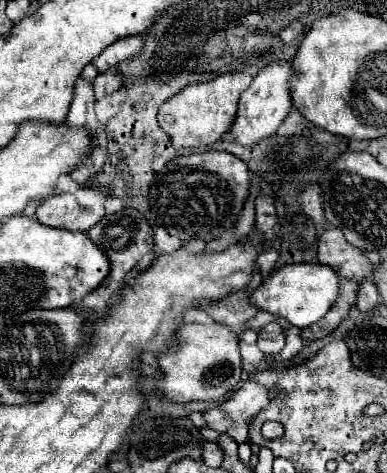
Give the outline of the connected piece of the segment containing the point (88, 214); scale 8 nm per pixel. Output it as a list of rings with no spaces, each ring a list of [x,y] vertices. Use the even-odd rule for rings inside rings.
[[[78,189],[76,193],[56,193],[36,209],[38,223],[66,231],[88,231],[104,217],[106,189]]]

